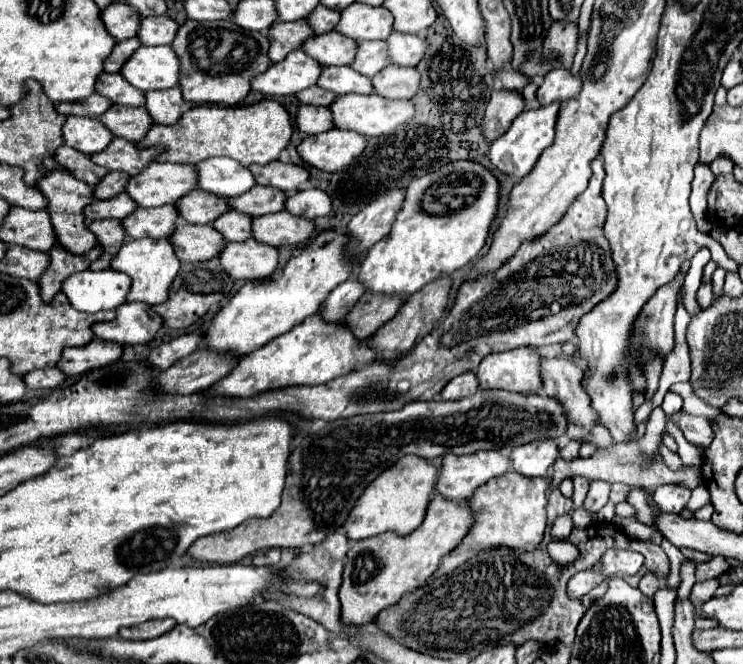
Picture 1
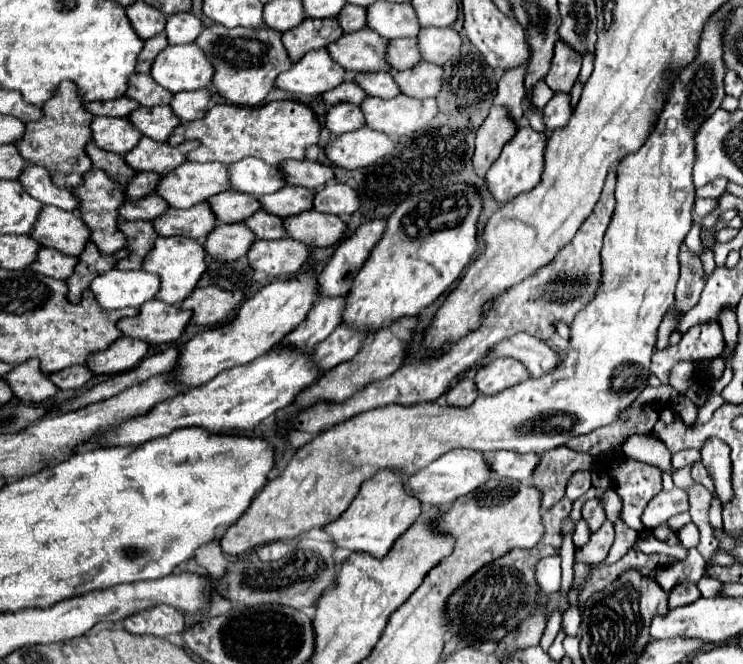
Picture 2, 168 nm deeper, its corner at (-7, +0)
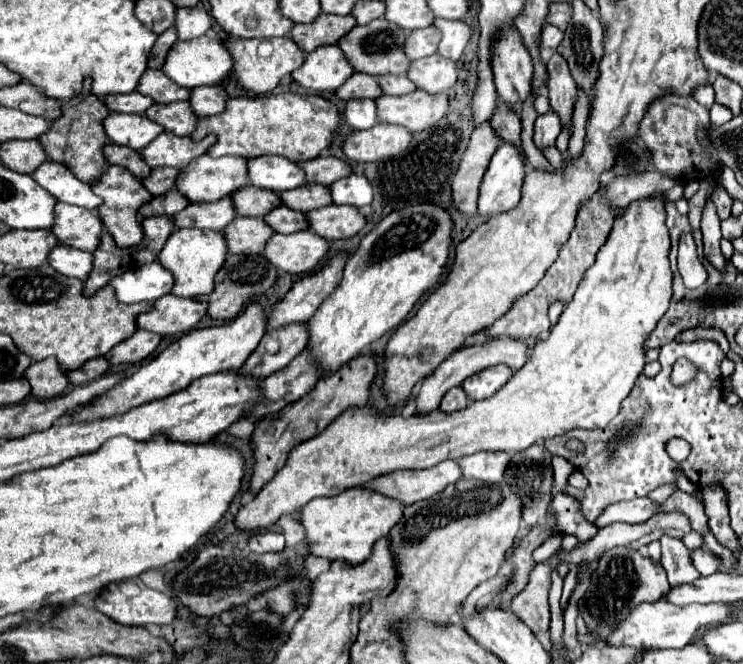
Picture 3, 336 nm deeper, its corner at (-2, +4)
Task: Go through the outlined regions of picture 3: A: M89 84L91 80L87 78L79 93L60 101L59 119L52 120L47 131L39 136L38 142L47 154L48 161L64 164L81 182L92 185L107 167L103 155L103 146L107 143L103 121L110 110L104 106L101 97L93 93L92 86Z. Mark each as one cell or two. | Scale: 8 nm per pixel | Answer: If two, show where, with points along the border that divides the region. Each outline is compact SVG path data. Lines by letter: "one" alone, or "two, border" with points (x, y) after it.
A: one

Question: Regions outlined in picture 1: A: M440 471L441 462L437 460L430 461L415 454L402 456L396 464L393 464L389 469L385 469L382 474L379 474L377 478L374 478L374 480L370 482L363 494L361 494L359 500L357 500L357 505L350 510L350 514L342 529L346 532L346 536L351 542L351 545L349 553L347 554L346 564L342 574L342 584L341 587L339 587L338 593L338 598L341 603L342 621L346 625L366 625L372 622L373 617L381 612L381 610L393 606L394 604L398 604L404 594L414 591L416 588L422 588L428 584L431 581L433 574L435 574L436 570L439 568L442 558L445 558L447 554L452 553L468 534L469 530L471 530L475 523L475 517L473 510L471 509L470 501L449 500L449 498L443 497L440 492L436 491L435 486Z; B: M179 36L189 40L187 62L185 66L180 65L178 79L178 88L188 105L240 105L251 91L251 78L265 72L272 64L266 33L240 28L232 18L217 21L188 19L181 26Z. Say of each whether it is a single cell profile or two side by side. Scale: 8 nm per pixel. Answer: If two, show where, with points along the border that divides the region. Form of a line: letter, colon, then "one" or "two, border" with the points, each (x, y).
A: two, border (435, 490), (431, 494), (421, 523), (409, 533), (400, 534), (385, 530), (351, 542)
B: one

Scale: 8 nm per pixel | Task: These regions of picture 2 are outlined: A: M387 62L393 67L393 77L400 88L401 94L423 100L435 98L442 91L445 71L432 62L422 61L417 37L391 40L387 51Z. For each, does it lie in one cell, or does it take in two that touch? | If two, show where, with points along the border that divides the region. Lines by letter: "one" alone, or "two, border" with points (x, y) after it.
A: two, border (421, 61), (408, 69), (395, 70), (393, 72)

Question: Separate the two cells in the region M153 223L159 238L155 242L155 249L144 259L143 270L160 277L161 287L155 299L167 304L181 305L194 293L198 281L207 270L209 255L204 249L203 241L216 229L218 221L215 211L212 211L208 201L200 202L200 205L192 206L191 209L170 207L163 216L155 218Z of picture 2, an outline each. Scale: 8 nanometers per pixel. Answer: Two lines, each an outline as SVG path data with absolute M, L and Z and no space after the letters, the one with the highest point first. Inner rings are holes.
M208 201L191 209L176 209L170 207L163 216L153 220L159 236L187 236L195 240L204 241L212 230L216 229L217 219L215 211L208 205Z
M159 236L155 242L155 249L152 249L143 263L143 270L160 277L161 287L155 299L167 304L181 305L194 293L198 281L203 278L207 270L208 258L209 255L204 249L203 241L187 236Z

